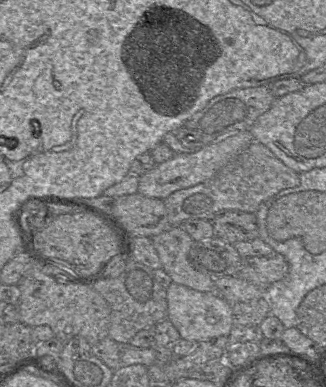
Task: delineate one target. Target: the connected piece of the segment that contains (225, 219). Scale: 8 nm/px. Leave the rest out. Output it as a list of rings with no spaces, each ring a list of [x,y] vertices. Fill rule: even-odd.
[[[228,210],[216,215],[211,221],[216,237],[231,244],[258,238],[255,213]]]

